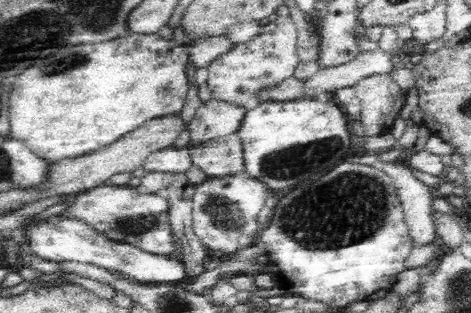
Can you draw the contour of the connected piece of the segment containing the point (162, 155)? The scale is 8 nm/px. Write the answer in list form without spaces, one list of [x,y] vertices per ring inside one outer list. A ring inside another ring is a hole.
[[[171,146],[149,154],[142,165],[143,169],[148,173],[175,174],[180,173],[180,171],[186,172],[192,165],[192,157],[188,147],[175,148]]]

